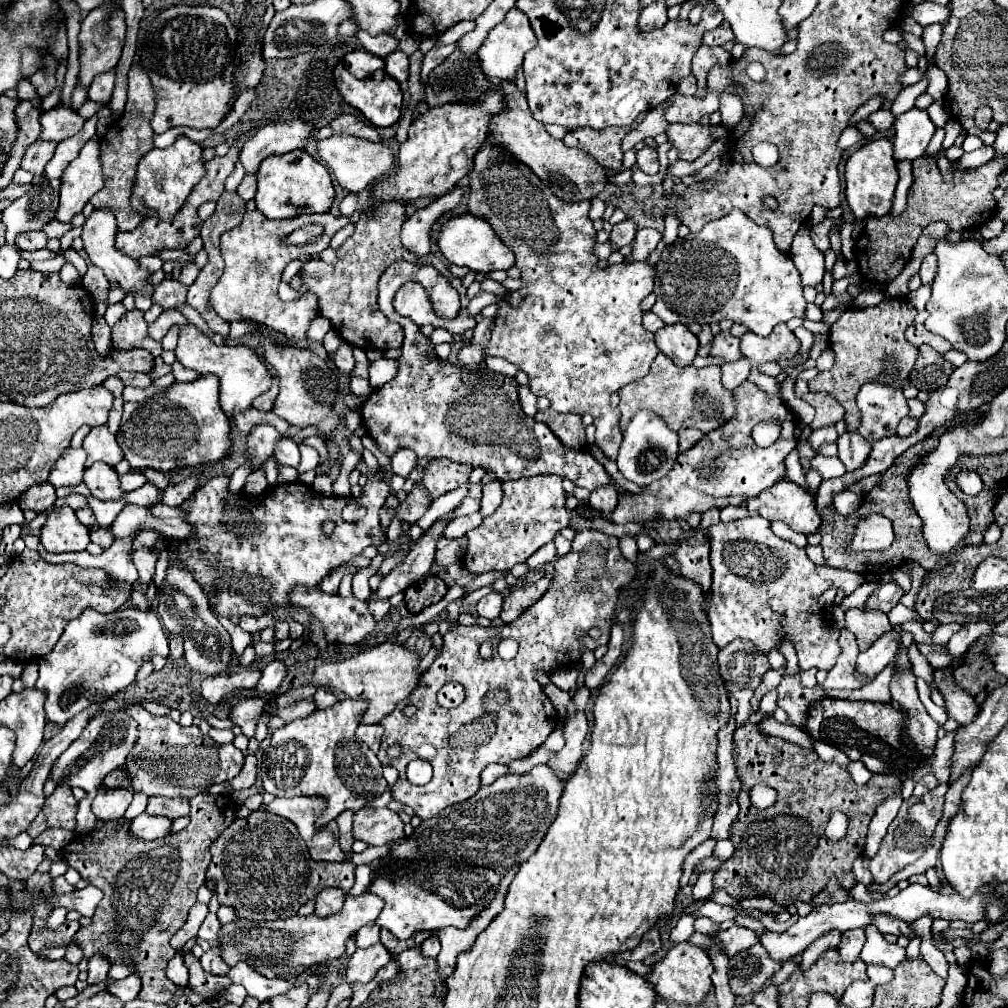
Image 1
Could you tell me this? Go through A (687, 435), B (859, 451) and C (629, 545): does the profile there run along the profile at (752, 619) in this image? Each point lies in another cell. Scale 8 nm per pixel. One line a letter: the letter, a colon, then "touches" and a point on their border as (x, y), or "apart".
A: apart
B: apart
C: apart

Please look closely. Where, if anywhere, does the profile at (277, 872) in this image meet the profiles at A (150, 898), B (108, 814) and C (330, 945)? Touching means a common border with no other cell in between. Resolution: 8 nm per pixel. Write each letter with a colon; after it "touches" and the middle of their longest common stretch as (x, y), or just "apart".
A: touches (210, 847)
B: apart
C: touches (267, 920)

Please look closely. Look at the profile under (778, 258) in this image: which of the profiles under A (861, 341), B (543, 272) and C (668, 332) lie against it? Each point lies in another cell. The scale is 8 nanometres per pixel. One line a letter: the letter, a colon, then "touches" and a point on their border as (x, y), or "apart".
A: apart
B: touches (654, 279)
C: touches (676, 323)

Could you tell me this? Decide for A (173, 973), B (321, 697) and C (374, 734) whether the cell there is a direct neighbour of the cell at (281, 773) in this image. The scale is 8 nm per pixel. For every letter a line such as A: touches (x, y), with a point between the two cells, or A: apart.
A: apart
B: touches (328, 706)
C: touches (362, 741)

